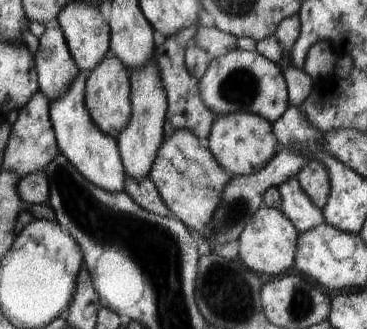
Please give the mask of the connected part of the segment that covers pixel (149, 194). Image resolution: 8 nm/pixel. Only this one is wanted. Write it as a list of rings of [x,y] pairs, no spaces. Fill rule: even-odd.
[[[125,178],[126,194],[143,210],[155,214],[155,216],[163,216],[163,218],[171,218],[174,216],[167,206],[161,200],[155,184],[151,178],[143,178],[143,180],[133,180],[133,178]]]

